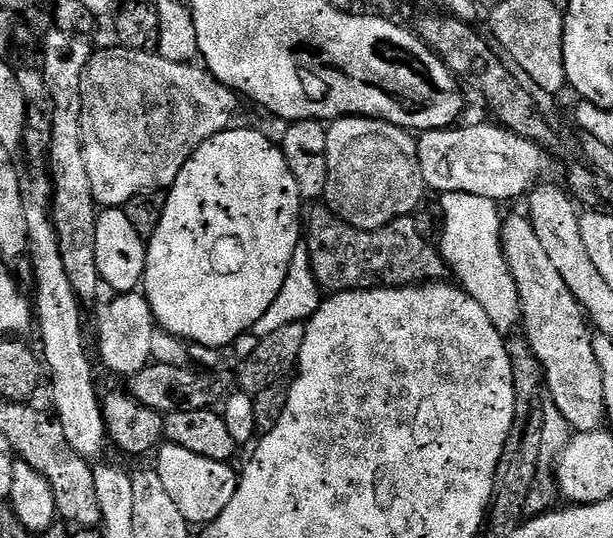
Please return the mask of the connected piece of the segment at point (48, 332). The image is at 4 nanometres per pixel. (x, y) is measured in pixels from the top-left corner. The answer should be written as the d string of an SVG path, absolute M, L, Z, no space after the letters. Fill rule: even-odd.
M38 177L28 185L26 206L32 255L38 259L38 305L36 301L36 325L42 328L40 352L48 370L48 381L54 384L54 405L58 408L57 420L70 444L87 459L95 459L106 449L108 422L104 401L98 398L98 385L94 382L94 365L86 350L86 333L82 330L83 302L68 279L68 271L62 258L62 244L58 241L58 229L52 216L52 181Z

